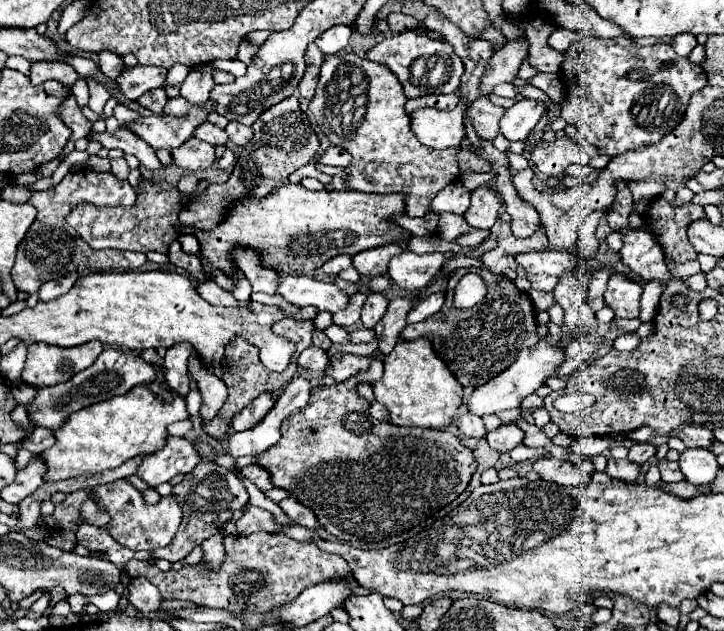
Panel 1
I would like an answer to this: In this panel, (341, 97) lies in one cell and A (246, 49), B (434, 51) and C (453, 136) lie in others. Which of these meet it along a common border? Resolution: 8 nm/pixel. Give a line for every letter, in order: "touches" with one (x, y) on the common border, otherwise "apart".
A: apart
B: touches (391, 71)
C: touches (422, 143)

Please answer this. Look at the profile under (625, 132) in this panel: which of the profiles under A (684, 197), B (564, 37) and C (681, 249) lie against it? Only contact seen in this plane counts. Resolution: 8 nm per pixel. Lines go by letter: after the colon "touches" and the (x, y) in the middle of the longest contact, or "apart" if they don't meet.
A: apart
B: touches (573, 44)
C: apart

